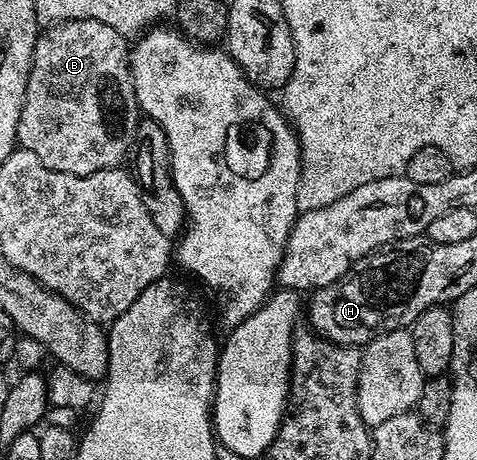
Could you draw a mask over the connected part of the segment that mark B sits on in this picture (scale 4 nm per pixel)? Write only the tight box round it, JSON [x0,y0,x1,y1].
[18,20,142,176]

